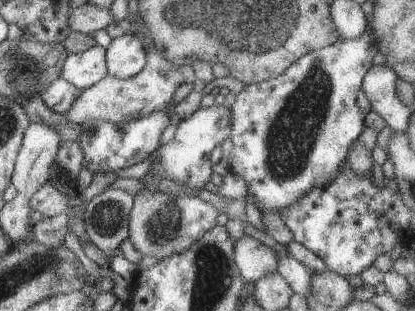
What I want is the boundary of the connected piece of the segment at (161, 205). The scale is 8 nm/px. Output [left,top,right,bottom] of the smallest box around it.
[128,190,218,261]

